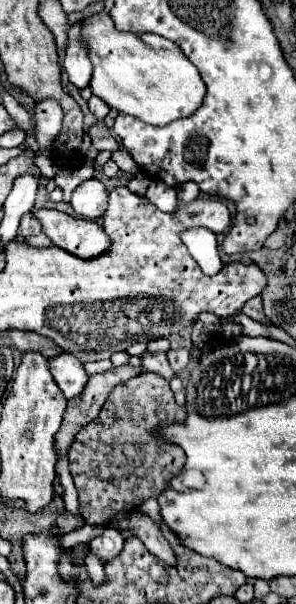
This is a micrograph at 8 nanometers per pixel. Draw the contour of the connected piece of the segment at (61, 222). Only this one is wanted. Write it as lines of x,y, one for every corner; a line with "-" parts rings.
32,210
34,218
44,228
44,234
62,250
78,256
78,258
94,258
108,250
110,240
102,232
102,228
84,218
74,218
60,210

